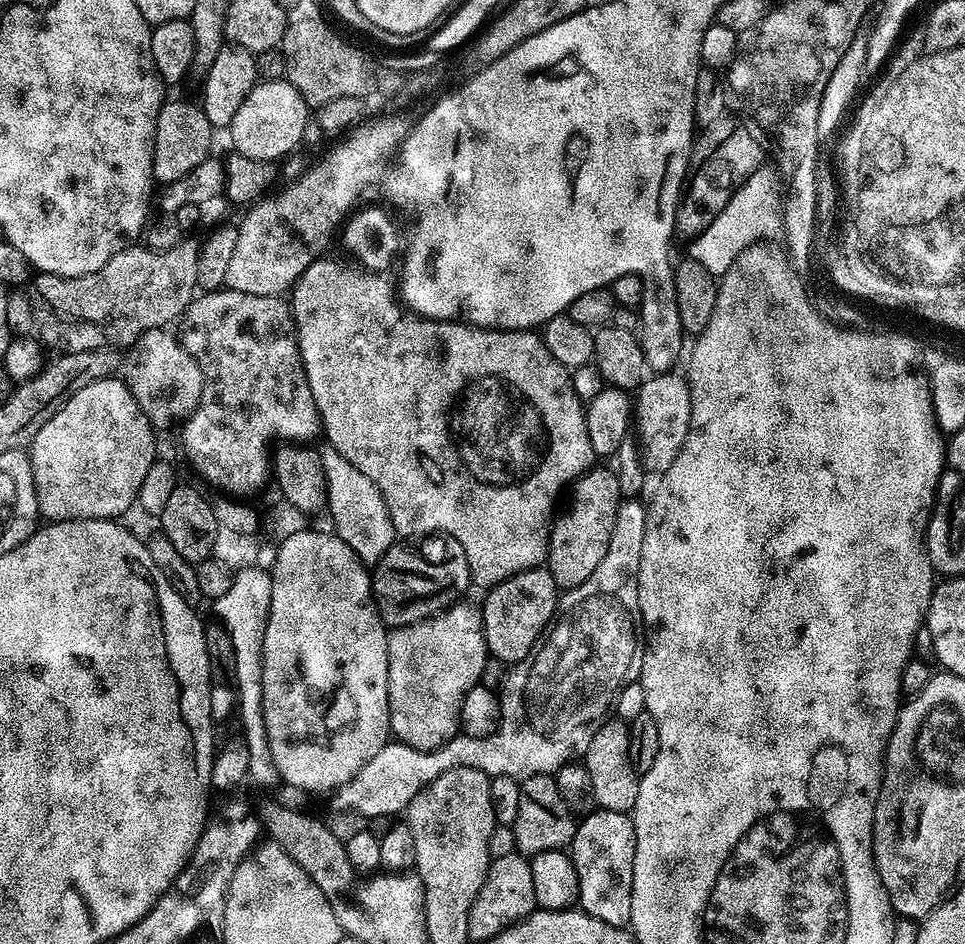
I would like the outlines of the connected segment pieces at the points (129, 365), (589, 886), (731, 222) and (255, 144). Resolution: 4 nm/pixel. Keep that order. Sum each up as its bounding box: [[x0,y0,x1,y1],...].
[[122,328,204,430],[570,810,636,928],[691,166,782,276],[231,78,310,162]]

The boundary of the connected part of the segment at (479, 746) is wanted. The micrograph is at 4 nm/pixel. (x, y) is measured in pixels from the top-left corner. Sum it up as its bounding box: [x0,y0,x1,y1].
[330,498,648,816]

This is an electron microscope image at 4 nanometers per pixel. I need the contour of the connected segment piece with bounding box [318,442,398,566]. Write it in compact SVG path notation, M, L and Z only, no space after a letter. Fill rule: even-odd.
M321 444L318 451L322 458L322 470L326 474L326 512L327 515L332 515L331 527L335 535L340 536L342 542L350 546L350 550L354 550L358 559L363 560L365 565L374 566L398 540L390 522L390 514L386 510L386 502L378 486L374 486L374 482L370 482L370 478L366 478L366 474L362 474L358 466L350 466L350 462L346 462L346 458L342 458L342 454L338 454L332 444Z

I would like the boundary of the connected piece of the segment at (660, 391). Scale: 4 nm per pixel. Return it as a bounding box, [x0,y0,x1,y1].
[634,370,692,474]

